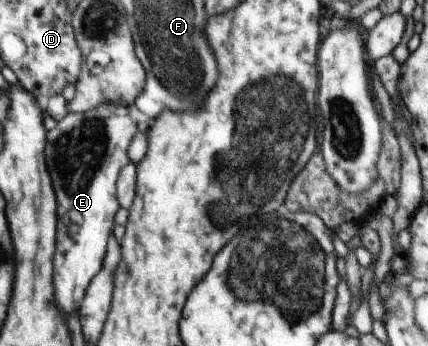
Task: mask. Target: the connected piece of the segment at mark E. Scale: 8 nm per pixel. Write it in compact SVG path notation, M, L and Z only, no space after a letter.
M103 103L89 112L69 112L54 129L48 131L47 166L51 166L51 176L55 178L55 190L59 194L59 250L55 254L55 290L59 308L65 314L79 310L91 280L103 266L109 234L113 232L115 216L122 207L118 199L118 178L122 168L131 163L130 144L137 134L137 122L131 118L125 103Z

